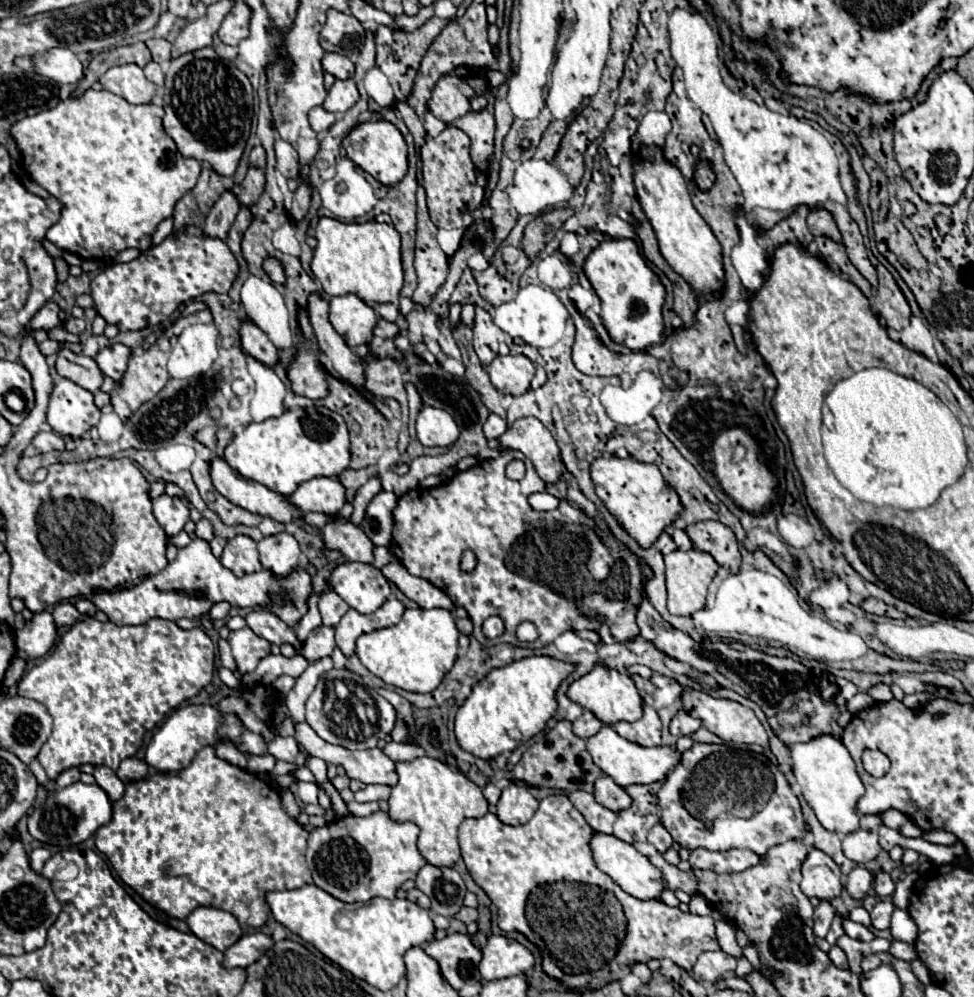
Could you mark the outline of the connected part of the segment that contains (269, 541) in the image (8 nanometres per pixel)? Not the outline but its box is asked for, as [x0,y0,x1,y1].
[258,532,300,576]

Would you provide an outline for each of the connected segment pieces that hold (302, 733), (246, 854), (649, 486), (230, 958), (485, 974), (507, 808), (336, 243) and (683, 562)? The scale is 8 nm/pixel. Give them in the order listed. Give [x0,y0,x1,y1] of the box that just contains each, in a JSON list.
[[294,722,398,786],[96,748,312,928],[590,456,684,548],[224,932,274,968],[480,936,534,980],[498,784,538,826],[312,218,404,322],[664,550,718,616]]

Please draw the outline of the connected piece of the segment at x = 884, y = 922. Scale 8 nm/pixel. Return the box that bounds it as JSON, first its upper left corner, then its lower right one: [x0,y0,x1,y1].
[870,900,894,930]

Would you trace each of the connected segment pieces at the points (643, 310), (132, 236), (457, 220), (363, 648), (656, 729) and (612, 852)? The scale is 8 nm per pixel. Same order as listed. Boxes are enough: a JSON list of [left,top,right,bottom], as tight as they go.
[[584,240,664,350],[10,90,200,260],[420,126,476,228],[356,608,460,692],[614,706,662,748],[592,832,666,900]]

